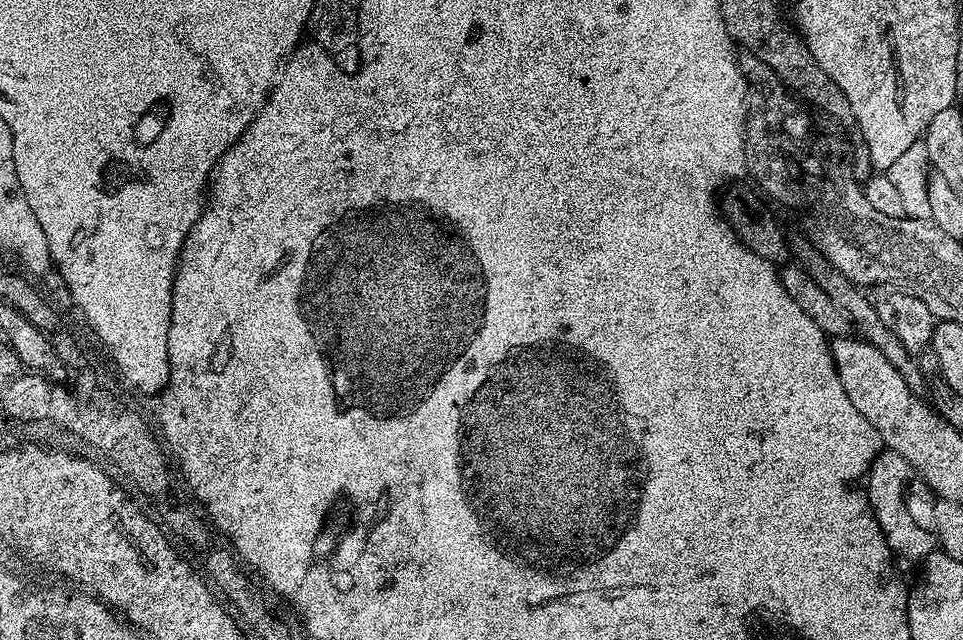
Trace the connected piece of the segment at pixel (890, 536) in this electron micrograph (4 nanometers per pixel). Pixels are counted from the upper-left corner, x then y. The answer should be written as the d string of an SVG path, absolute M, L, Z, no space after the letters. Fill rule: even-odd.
M884 448L874 458L866 477L866 491L868 506L876 516L878 526L884 531L884 537L893 553L904 556L917 556L923 558L937 551L936 537L908 513L908 501L904 483L910 477L910 469L906 458L902 454L894 454L894 450Z

